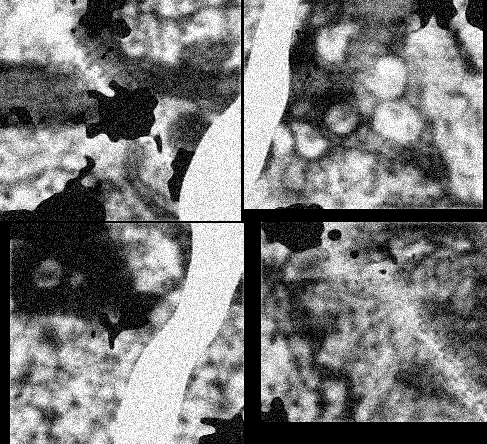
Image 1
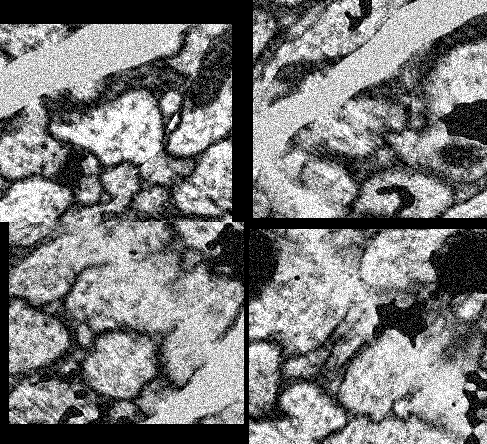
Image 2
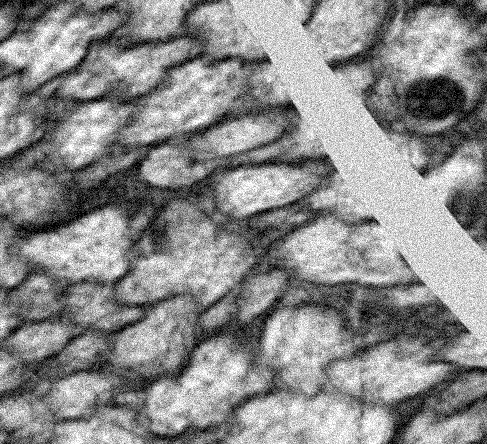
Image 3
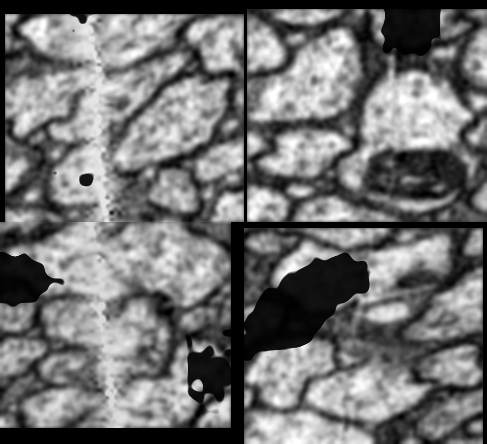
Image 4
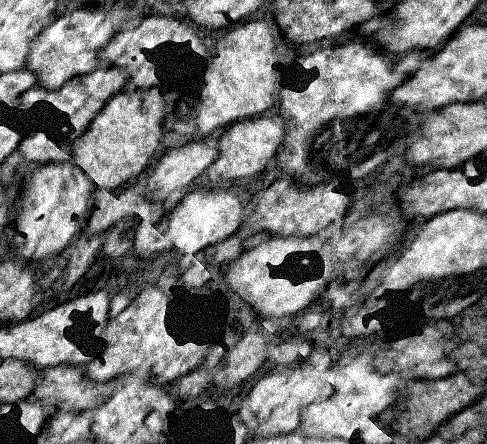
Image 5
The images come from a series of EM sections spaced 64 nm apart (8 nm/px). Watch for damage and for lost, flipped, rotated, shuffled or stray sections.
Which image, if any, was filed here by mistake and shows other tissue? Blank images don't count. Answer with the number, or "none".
1

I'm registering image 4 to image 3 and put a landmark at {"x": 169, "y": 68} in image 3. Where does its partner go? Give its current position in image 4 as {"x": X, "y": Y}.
{"x": 165, "y": 84}

